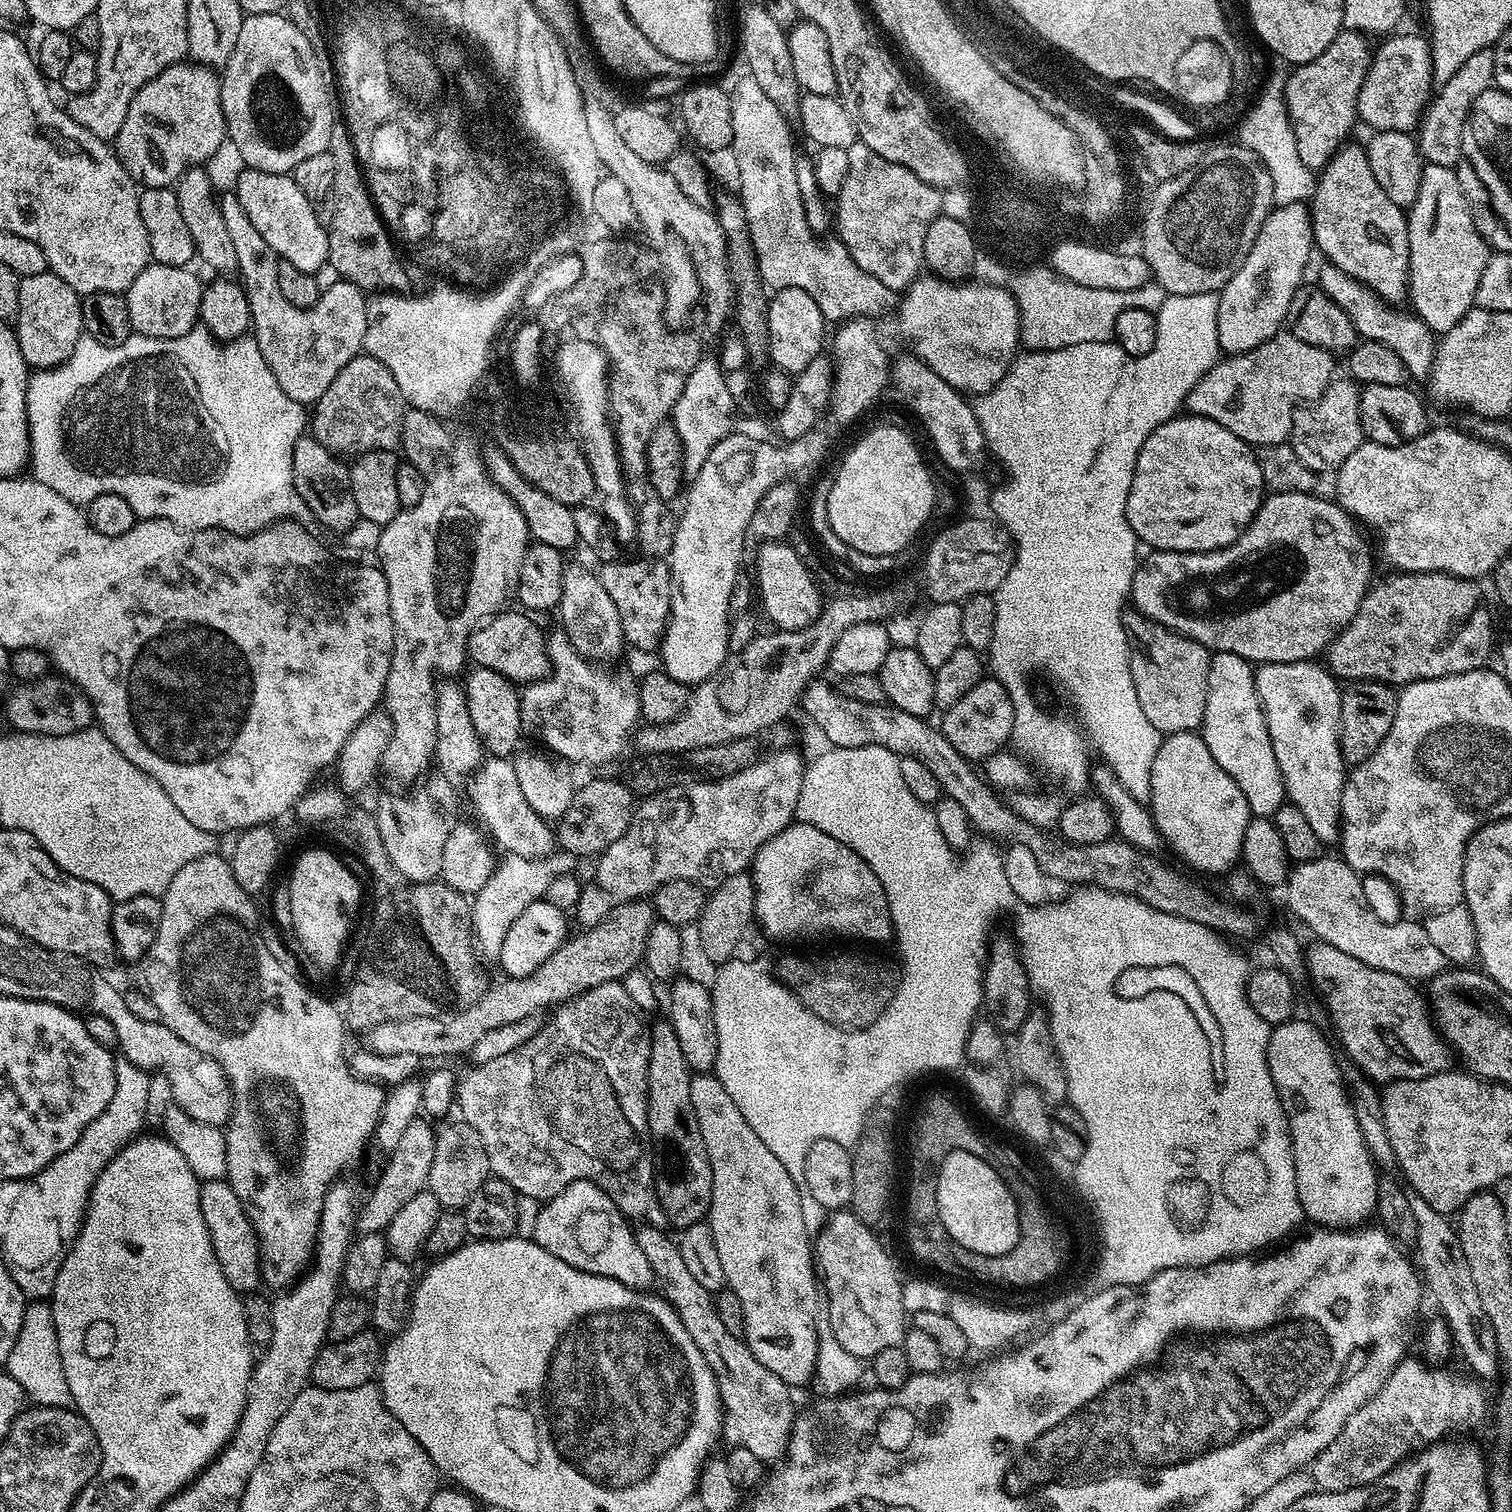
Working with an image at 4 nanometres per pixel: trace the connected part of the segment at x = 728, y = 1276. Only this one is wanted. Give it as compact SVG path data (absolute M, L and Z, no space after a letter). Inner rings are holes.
M712 1072L693 1075L690 1102L694 1102L698 1130L702 1130L702 1142L706 1142L706 1154L710 1158L712 1171L712 1201L706 1222L718 1246L725 1285L738 1294L742 1301L742 1339L754 1358L758 1358L758 1362L762 1362L770 1374L778 1374L778 1378L782 1378L782 1382L789 1386L807 1385L812 1379L818 1358L818 1269L814 1263L814 1240L802 1222L802 1205L798 1203L794 1178L786 1174L786 1166L774 1158L766 1142L762 1142L762 1138L750 1130L750 1122L742 1118L742 1110L738 1110L734 1098L726 1094L726 1086L722 1086L722 1082Z

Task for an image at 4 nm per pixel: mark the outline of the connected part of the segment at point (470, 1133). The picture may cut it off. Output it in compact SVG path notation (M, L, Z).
M453 1119L453 1124L439 1125L436 1128L434 1142L434 1160L430 1162L430 1178L427 1191L438 1198L441 1209L460 1210L468 1203L469 1198L489 1179L488 1159L482 1147L482 1138L478 1138L478 1130L464 1120Z

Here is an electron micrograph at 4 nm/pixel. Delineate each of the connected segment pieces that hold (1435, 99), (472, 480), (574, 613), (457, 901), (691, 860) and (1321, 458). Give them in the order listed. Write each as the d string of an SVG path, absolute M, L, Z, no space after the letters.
M1492 48L1478 50L1450 78L1450 82L1439 85L1438 91L1428 102L1427 108L1418 129L1418 143L1420 155L1425 161L1434 166L1455 168L1460 162L1462 154L1462 130L1466 126L1468 116L1472 113L1474 102L1482 90L1493 87L1494 80L1494 52Z
M471 438L455 441L450 459L425 483L418 506L401 508L391 522L381 527L375 555L380 556L378 567L390 590L394 646L382 701L383 711L392 723L392 733L380 767L394 779L416 782L429 771L428 763L433 763L436 755L438 678L459 677L459 672L465 671L464 664L469 663L468 640L473 631L509 607L508 599L515 597L518 570L522 570L522 558L529 543L522 510L489 478L481 449Z
M565 563L564 573L562 574L562 598L558 615L562 623L563 631L568 633L570 642L580 655L588 657L593 662L612 662L612 659L619 654L620 651L625 651L626 645L624 635L622 634L622 621L618 619L618 610L614 606L610 594L606 594L606 590L602 587L599 575L595 571L592 572L584 564Z
M440 880L409 883L400 887L403 892L412 892L412 904L416 904L416 912L420 912L420 924L424 924L428 940L436 944L436 952L444 956L444 964L452 968L452 976L456 976L456 984L460 984L460 1000L468 1000L469 1004L473 1005L487 991L488 981L486 982L485 974L478 967L478 952L472 930L471 901L465 893L454 890Z
M795 747L783 748L781 752L773 752L772 755L764 757L754 766L750 766L746 770L738 770L738 774L727 776L721 780L714 782L698 782L697 784L678 784L674 788L665 788L663 792L653 792L652 795L643 797L635 805L632 825L626 830L626 834L622 834L622 838L618 838L618 842L614 842L608 849L600 853L596 864L596 884L600 887L600 892L604 896L588 896L581 895L580 903L574 909L574 915L581 920L581 925L591 926L597 924L605 916L611 913L613 908L619 904L629 904L631 900L639 900L641 898L651 897L652 893L660 887L661 884L670 882L671 880L689 880L701 886L715 886L720 884L724 879L730 878L739 872L745 871L751 865L752 859L758 854L758 850L767 840L777 836L783 828L793 823L796 815L796 807L798 806L798 794L802 794L802 782L804 781L804 769L806 760Z
M1351 378L1333 379L1328 389L1317 400L1307 406L1297 407L1292 416L1292 435L1290 443L1294 454L1310 466L1317 474L1335 473L1358 450L1358 446L1365 443L1366 437L1360 421L1360 393L1355 380Z

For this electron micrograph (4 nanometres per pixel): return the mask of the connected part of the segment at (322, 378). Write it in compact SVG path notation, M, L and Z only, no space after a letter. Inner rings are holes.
M235 194L220 196L218 200L222 222L226 222L226 231L230 234L230 242L234 242L234 254L238 254L238 276L242 281L242 287L248 305L250 306L250 325L251 335L254 337L254 343L258 350L262 352L262 358L266 360L266 366L278 378L278 386L282 390L287 388L326 388L355 356L361 355L364 339L366 338L366 306L368 301L364 289L354 286L348 280L339 278L333 279L333 284L321 291L318 302L309 308L299 308L290 306L286 298L282 298L282 290L278 290L278 266L280 260L276 252L266 246L266 238L258 234L258 230L246 218L246 210L238 202Z

